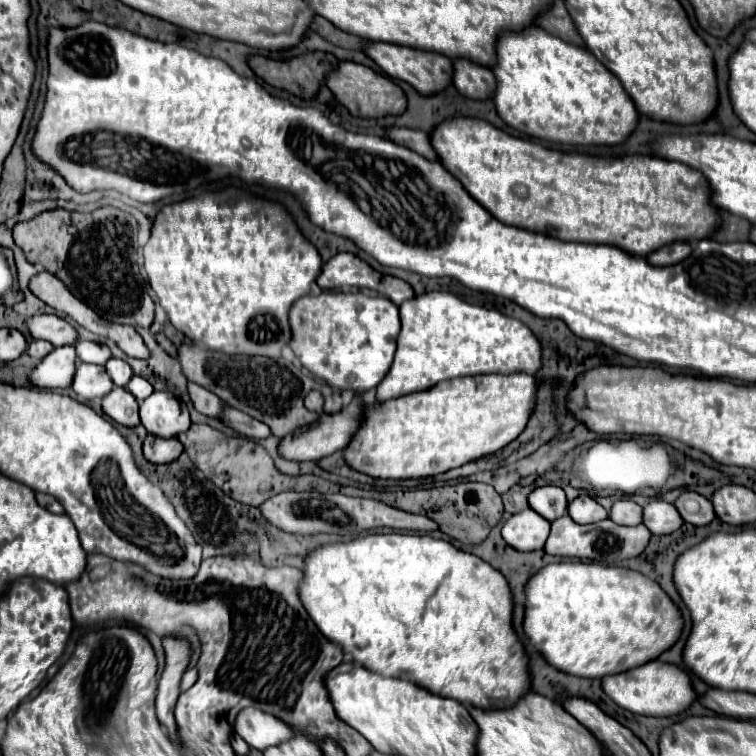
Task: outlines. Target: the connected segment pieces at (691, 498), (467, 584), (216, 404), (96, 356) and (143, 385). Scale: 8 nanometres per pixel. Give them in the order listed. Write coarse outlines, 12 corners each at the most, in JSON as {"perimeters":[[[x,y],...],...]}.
{"perimeters":[[[684,491],[674,507],[692,525],[716,517],[712,503],[696,491]],[[444,539],[304,557],[298,595],[362,667],[514,705],[502,573]],[[188,383],[198,413],[222,417],[226,403],[212,391]],[[94,341],[74,345],[80,361],[104,365],[110,349]],[[134,375],[128,383],[138,401],[146,399],[154,389],[144,377]]]}

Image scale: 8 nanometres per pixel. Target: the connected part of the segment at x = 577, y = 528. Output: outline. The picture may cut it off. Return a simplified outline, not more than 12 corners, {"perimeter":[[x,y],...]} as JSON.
{"perimeter":[[604,519],[552,521],[544,551],[614,565],[640,555],[652,533]]}

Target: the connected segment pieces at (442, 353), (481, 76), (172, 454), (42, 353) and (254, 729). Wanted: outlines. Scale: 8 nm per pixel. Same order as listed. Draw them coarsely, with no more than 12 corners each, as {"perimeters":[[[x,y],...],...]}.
{"perimeters":[[[448,291],[402,303],[380,403],[462,375],[534,375],[528,325]],[[454,59],[454,87],[484,99],[494,91],[494,75],[470,59]],[[148,433],[144,457],[150,463],[170,463],[184,447],[176,437]],[[32,341],[28,353],[34,361],[40,361],[50,353],[52,343]],[[242,709],[234,731],[264,751],[290,729],[258,709]]]}

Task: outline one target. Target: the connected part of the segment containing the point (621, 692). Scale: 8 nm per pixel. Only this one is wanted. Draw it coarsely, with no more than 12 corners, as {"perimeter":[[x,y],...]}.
{"perimeter":[[648,661],[602,677],[636,715],[670,717],[696,697],[676,665]]}

